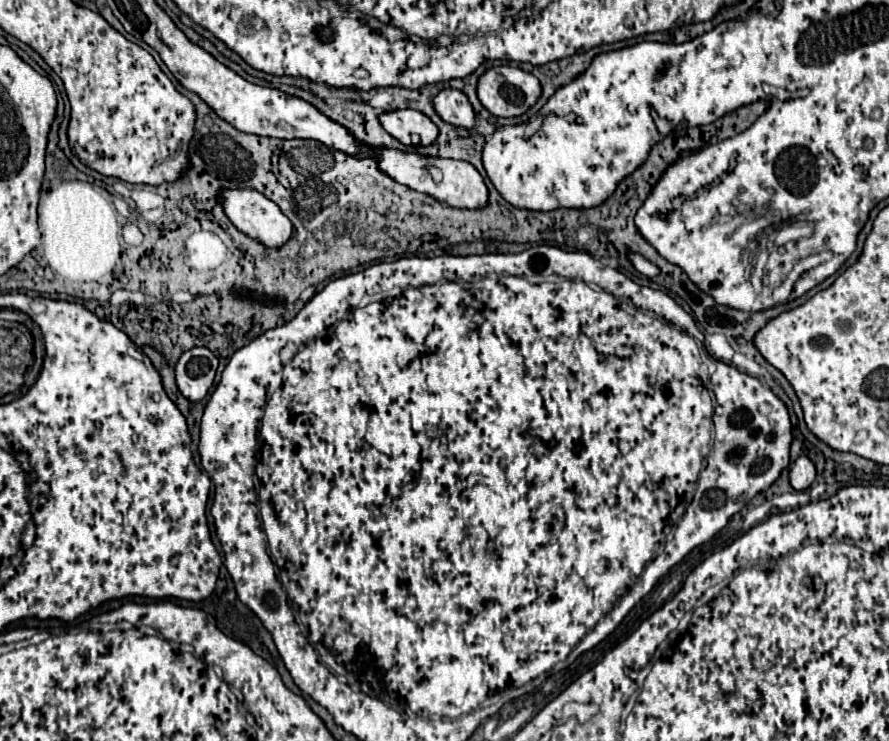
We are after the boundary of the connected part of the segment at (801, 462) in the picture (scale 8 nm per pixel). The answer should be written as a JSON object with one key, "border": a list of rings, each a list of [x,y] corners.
{"border":[[[800,456],[790,468],[790,484],[794,486],[794,490],[806,490],[810,488],[814,478],[816,478],[814,464],[810,462],[810,458]]]}

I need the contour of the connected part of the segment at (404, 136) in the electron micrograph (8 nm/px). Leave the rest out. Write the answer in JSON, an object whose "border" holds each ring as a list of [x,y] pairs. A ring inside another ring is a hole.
{"border":[[[416,110],[384,112],[380,116],[380,124],[384,126],[384,130],[390,136],[398,138],[406,146],[410,146],[410,144],[430,146],[438,138],[438,126],[428,116],[424,116],[422,112],[416,112]]]}

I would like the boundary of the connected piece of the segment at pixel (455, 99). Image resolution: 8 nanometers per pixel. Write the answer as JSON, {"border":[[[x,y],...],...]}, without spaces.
{"border":[[[454,88],[442,90],[434,98],[434,108],[442,116],[442,120],[452,124],[452,126],[460,126],[460,128],[468,128],[470,130],[476,124],[474,108],[468,102],[466,94],[460,92],[460,90],[454,90]]]}

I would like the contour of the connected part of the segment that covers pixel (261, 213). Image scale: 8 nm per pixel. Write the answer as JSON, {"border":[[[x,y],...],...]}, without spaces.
{"border":[[[224,190],[222,204],[224,204],[224,212],[232,220],[232,224],[246,236],[264,244],[266,248],[282,248],[282,244],[286,244],[292,236],[294,228],[292,228],[290,220],[282,214],[282,210],[272,200],[268,200],[266,196],[262,196],[256,190]]]}

